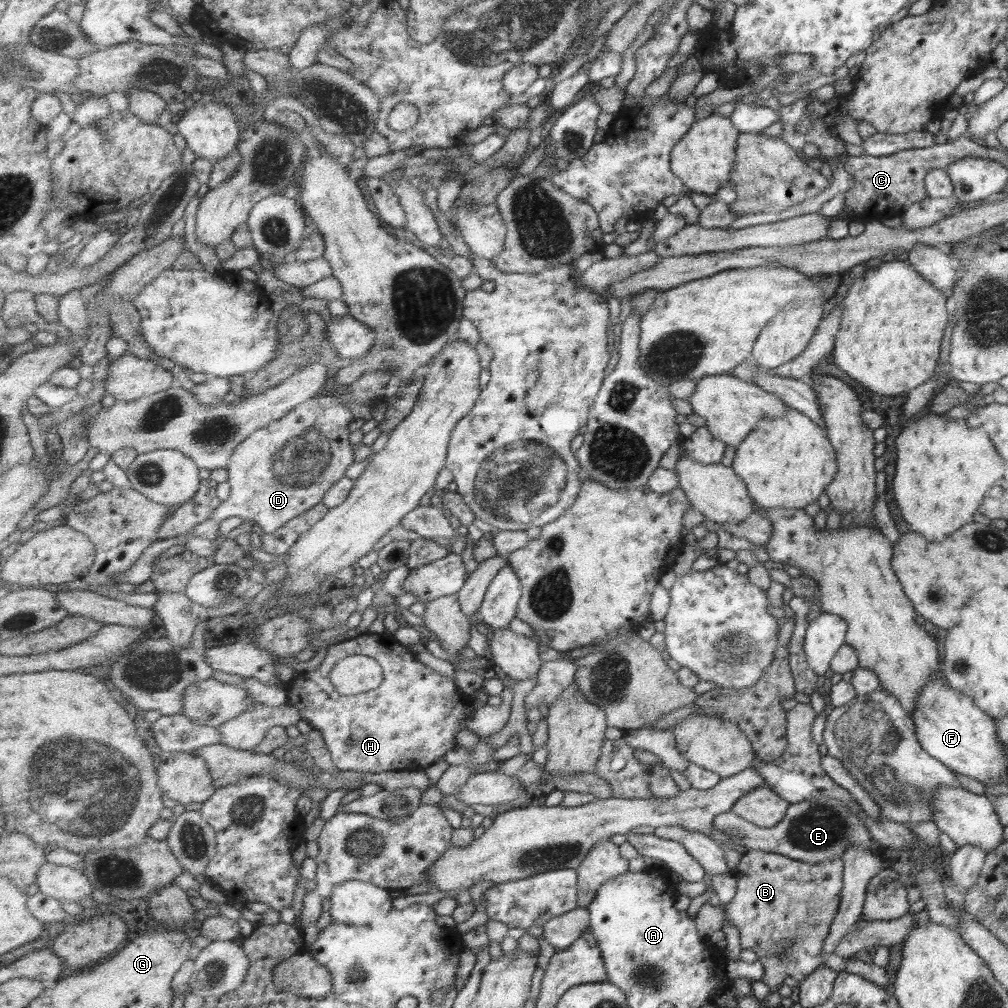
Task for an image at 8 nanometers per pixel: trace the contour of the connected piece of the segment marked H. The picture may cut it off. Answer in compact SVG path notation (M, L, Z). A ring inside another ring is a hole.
M368 632L361 633L352 639L331 645L329 648L327 648L327 651L321 650L321 652L322 653L320 657L322 663L316 670L301 673L298 675L298 677L285 685L285 691L288 694L287 704L297 708L297 711L299 711L301 714L301 718L305 721L308 721L312 727L317 728L318 731L321 732L323 738L325 739L327 748L331 751L334 766L337 769L340 769L342 772L357 771L379 773L389 772L391 770L424 770L428 766L431 766L431 764L433 764L436 760L442 760L443 756L445 756L449 750L453 750L453 748L455 748L455 738L457 738L457 732L461 730L461 726L463 726L462 729L466 729L465 726L467 726L467 720L473 717L475 712L477 712L475 702L472 702L470 698L465 697L465 695L459 692L459 688L457 688L455 685L455 676L449 680L441 676L439 672L431 670L429 666L425 666L423 662L419 662L417 659L417 654L411 653L409 648L399 644L399 642L395 641L395 638L392 636L385 636L384 634L372 634ZM357 653L363 653L366 656L375 658L375 660L381 664L381 667L383 667L384 671L384 681L382 682L382 686L376 690L363 692L363 694L357 694L355 696L346 696L337 692L333 682L331 681L330 675L339 660L345 659Z

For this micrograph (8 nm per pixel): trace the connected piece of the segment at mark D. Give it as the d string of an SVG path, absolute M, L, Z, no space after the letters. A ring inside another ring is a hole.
M372 370L357 382L346 385L347 397L313 397L268 428L261 428L249 436L236 448L227 468L227 482L231 486L229 497L206 522L195 526L193 536L216 539L223 520L233 516L253 520L266 533L272 533L296 516L323 503L328 490L345 476L347 468L355 462L350 436L358 423L349 413L349 394L357 400L357 404L364 406L367 406L367 400L380 402L380 394L383 394L391 375L384 370Z

